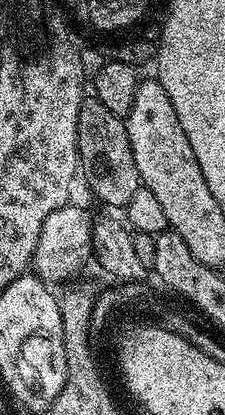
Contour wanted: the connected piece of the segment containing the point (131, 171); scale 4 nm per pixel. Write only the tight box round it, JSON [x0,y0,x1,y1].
[78,97,142,208]

